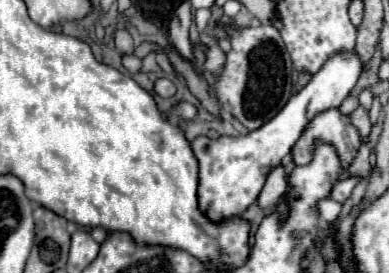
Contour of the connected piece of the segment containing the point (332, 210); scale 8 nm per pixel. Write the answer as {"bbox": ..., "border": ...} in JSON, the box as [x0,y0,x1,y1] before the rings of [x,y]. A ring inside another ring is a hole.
{"bbox":[319,198,343,222],"border":[[[327,198],[327,200],[319,202],[319,212],[321,212],[321,220],[333,222],[333,220],[337,220],[337,218],[339,218],[341,210],[343,210],[343,204],[339,204],[339,202],[331,200],[331,198]]]}

